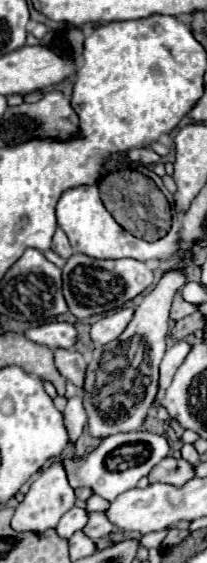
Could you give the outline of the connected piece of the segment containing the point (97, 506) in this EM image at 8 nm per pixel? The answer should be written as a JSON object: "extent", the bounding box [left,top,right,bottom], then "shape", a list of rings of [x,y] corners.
{"extent":[87,496,109,512],"shape":[[[91,496],[87,500],[87,510],[89,512],[107,512],[109,510],[109,502],[105,498],[101,498],[101,496]]]}

